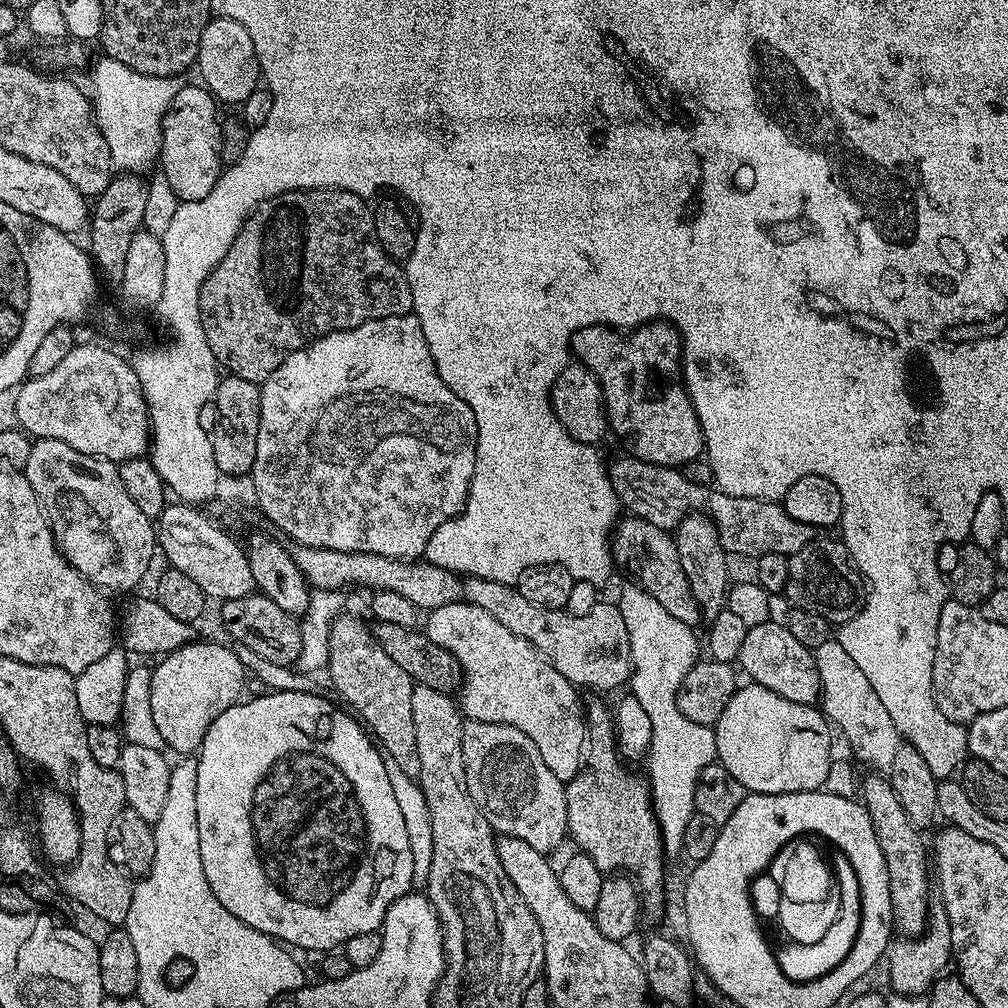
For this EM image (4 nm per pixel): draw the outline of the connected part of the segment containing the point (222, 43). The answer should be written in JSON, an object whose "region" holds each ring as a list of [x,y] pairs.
{"region":[[[216,16],[209,20],[206,30],[202,30],[202,42],[198,42],[195,67],[200,68],[201,78],[199,77],[199,79],[202,81],[203,87],[207,88],[221,105],[240,104],[243,100],[250,99],[256,83],[259,85],[262,80],[258,54],[254,54],[254,41],[250,39],[246,26],[242,26],[242,22],[234,22],[234,18],[225,16]]]}

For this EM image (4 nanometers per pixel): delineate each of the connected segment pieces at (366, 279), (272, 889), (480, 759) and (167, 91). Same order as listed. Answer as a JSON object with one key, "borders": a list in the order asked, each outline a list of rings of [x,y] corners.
{"borders":[[[[301,188],[298,192],[287,192],[276,196],[273,200],[262,202],[248,215],[248,221],[240,227],[240,232],[234,238],[230,250],[226,250],[226,258],[222,258],[218,262],[218,266],[214,266],[214,270],[210,270],[210,274],[204,278],[196,297],[196,310],[202,318],[204,340],[210,346],[212,359],[225,373],[238,378],[246,378],[246,382],[261,385],[266,378],[270,378],[270,374],[274,374],[274,370],[278,370],[280,363],[290,353],[304,348],[328,332],[350,330],[371,320],[387,316],[409,315],[412,312],[412,295],[408,285],[409,273],[403,272],[400,268],[403,268],[401,261],[388,256],[386,250],[382,250],[382,246],[378,242],[374,230],[372,208],[365,197],[337,188]]],[[[268,690],[263,693],[265,696],[256,696],[253,700],[246,701],[247,699],[245,699],[243,702],[231,704],[225,712],[218,714],[218,718],[214,718],[210,730],[206,730],[206,738],[201,742],[200,751],[196,756],[198,766],[196,806],[198,854],[202,854],[202,870],[206,870],[206,882],[210,882],[210,890],[214,890],[214,898],[218,898],[218,902],[222,902],[222,906],[226,906],[226,910],[230,910],[230,914],[234,914],[234,918],[246,922],[246,926],[250,926],[262,934],[271,936],[273,940],[283,942],[293,949],[305,948],[308,952],[324,954],[329,950],[339,949],[350,938],[354,938],[354,934],[375,932],[383,925],[384,916],[388,913],[388,908],[392,903],[413,891],[412,875],[414,874],[414,858],[410,854],[410,838],[406,834],[406,825],[402,819],[398,801],[394,798],[394,790],[390,787],[390,774],[384,765],[385,757],[382,755],[381,749],[374,743],[373,737],[366,731],[365,725],[351,711],[345,710],[346,712],[343,712],[338,705],[331,704],[324,696],[315,696],[314,692],[312,690],[306,692],[273,692]]],[[[468,720],[462,730],[462,758],[466,762],[466,786],[470,790],[470,798],[482,810],[486,822],[490,822],[493,833],[501,836],[513,836],[526,846],[534,846],[534,850],[545,854],[559,846],[568,836],[568,815],[566,814],[565,781],[559,780],[542,762],[542,754],[538,754],[538,746],[522,734],[522,730],[514,730],[512,724],[498,722],[478,722]]],[[[106,55],[99,59],[92,68],[90,99],[96,124],[106,138],[106,146],[110,146],[112,167],[124,174],[144,174],[159,161],[162,122],[181,81],[174,76],[138,74],[138,70],[130,70],[130,66],[122,66],[122,62]]]]}

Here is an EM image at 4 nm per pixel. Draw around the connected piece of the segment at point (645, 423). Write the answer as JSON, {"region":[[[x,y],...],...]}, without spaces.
{"region":[[[663,320],[641,324],[627,334],[606,324],[580,328],[572,336],[570,352],[579,363],[585,364],[598,378],[604,395],[604,410],[608,414],[611,435],[625,444],[627,451],[642,462],[679,469],[691,460],[701,459],[704,452],[704,432],[698,414],[688,397],[682,375],[682,345],[676,328]]]}

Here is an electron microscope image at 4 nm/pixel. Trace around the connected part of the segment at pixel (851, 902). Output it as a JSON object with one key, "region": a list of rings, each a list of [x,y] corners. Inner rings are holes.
{"region":[[[824,834],[824,846],[822,846],[822,854],[826,856],[828,864],[834,870],[836,882],[838,882],[838,904],[834,908],[834,918],[830,924],[830,936],[824,936],[824,940],[818,944],[818,948],[786,948],[780,956],[780,976],[786,976],[786,982],[790,986],[808,986],[808,984],[816,984],[820,980],[826,978],[828,972],[832,972],[832,968],[838,968],[850,954],[850,942],[854,938],[856,932],[856,924],[858,924],[858,884],[856,878],[848,866],[848,862],[842,856],[836,856],[830,848],[826,848],[830,842],[826,842],[826,834]]]}

